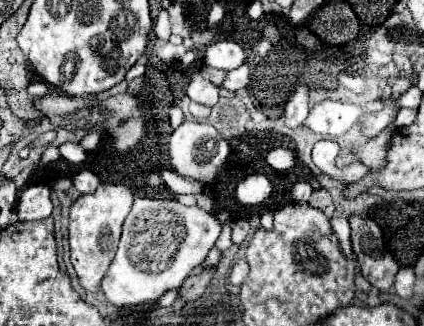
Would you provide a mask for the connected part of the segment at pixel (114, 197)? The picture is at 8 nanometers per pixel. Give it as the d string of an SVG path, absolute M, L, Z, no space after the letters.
M100 183L98 189L90 195L80 195L68 215L68 241L70 241L70 261L74 265L74 271L80 279L80 285L86 291L98 291L100 279L104 277L110 261L114 259L116 245L120 239L122 223L126 215L130 213L134 201L134 193L118 183Z

